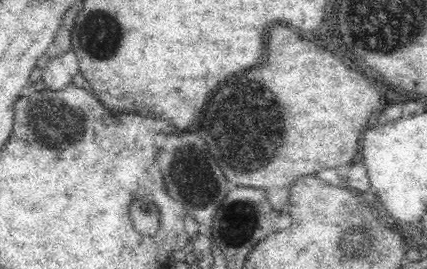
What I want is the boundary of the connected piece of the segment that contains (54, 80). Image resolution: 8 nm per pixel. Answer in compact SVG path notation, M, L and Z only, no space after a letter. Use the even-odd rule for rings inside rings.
M74 50L59 53L42 69L41 85L50 89L64 89L78 75L79 63Z

